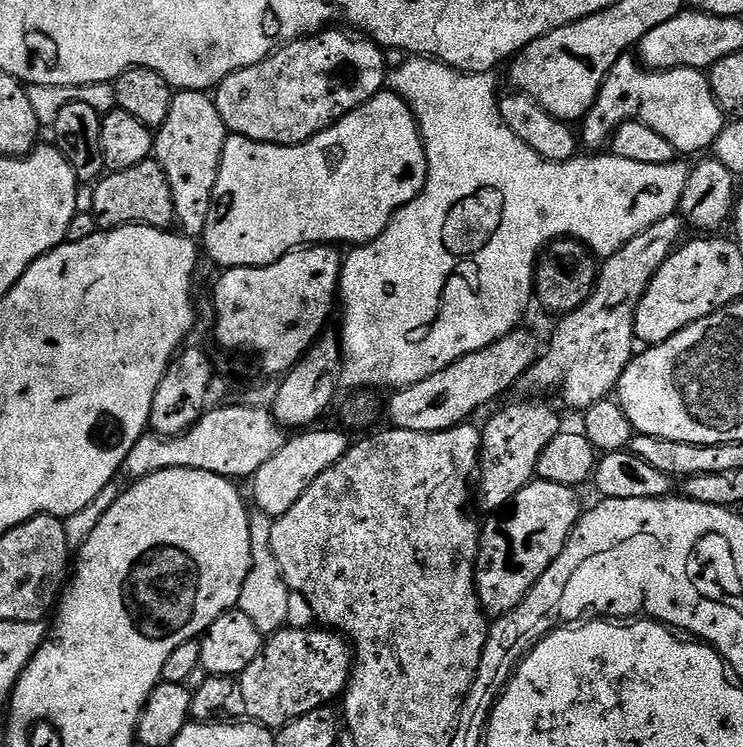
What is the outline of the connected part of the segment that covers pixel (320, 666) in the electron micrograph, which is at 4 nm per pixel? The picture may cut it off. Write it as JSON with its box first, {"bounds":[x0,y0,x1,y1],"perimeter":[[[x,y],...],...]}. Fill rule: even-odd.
{"bounds":[192,626,354,730],"perimeter":[[[324,626],[310,628],[283,627],[265,639],[258,658],[246,666],[236,676],[209,676],[202,686],[192,694],[192,720],[212,722],[217,718],[231,718],[236,722],[255,722],[265,728],[279,730],[290,722],[310,714],[310,710],[331,705],[332,699],[343,697],[348,681],[352,679],[354,667],[354,649],[339,631]]]}

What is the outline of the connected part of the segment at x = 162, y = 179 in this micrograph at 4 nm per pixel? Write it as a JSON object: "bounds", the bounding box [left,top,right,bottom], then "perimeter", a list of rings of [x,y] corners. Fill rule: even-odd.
{"bounds":[91,158,176,230],"perimeter":[[[149,158],[138,162],[138,166],[130,166],[130,170],[108,172],[101,176],[94,184],[91,214],[100,230],[121,228],[127,224],[148,224],[152,228],[171,229],[176,224],[176,211],[170,182],[162,166],[155,158]]]}

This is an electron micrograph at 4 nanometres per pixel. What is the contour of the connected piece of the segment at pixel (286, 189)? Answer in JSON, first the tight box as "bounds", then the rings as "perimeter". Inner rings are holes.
{"bounds":[202,90,428,270],"perimeter":[[[381,90],[363,106],[355,108],[353,112],[347,112],[342,119],[335,120],[329,128],[300,144],[263,144],[245,136],[229,135],[218,170],[218,182],[214,186],[212,213],[204,228],[202,243],[208,247],[209,258],[214,263],[221,264],[221,269],[224,270],[270,266],[281,260],[287,252],[294,252],[297,248],[305,246],[344,246],[344,243],[348,243],[348,246],[363,246],[369,244],[371,240],[376,240],[388,229],[392,215],[399,208],[410,203],[423,190],[424,183],[427,181],[428,151],[424,148],[424,139],[420,137],[420,126],[416,123],[416,115],[403,96],[397,96],[391,90]]]}

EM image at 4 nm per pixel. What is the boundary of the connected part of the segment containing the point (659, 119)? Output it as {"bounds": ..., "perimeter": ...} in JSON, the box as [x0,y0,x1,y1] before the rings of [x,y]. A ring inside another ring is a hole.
{"bounds":[583,54,726,154],"perimeter":[[[625,54],[622,58],[618,58],[618,62],[614,62],[610,74],[604,79],[604,84],[601,86],[596,100],[583,118],[583,147],[585,144],[588,147],[585,149],[588,150],[603,149],[600,147],[603,144],[605,147],[618,130],[618,126],[622,126],[627,120],[637,120],[650,126],[650,130],[658,130],[658,134],[662,134],[662,138],[666,138],[666,142],[675,146],[677,153],[700,152],[696,154],[704,154],[707,153],[704,151],[719,138],[720,131],[724,128],[724,120],[726,121],[726,113],[720,109],[720,103],[714,98],[707,75],[701,69],[671,68],[665,72],[653,72],[652,69],[639,63],[635,55]]]}

